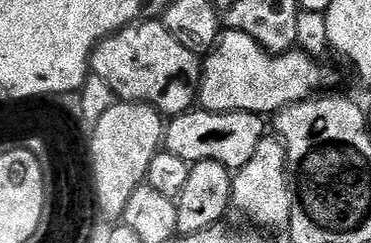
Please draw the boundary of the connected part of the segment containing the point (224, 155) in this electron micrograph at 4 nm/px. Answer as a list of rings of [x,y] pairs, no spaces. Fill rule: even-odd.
[[[191,110],[173,117],[164,128],[165,151],[184,158],[184,162],[220,162],[220,166],[237,170],[248,166],[256,146],[268,134],[268,124],[255,112],[208,112]],[[266,123],[266,124],[265,124]]]

